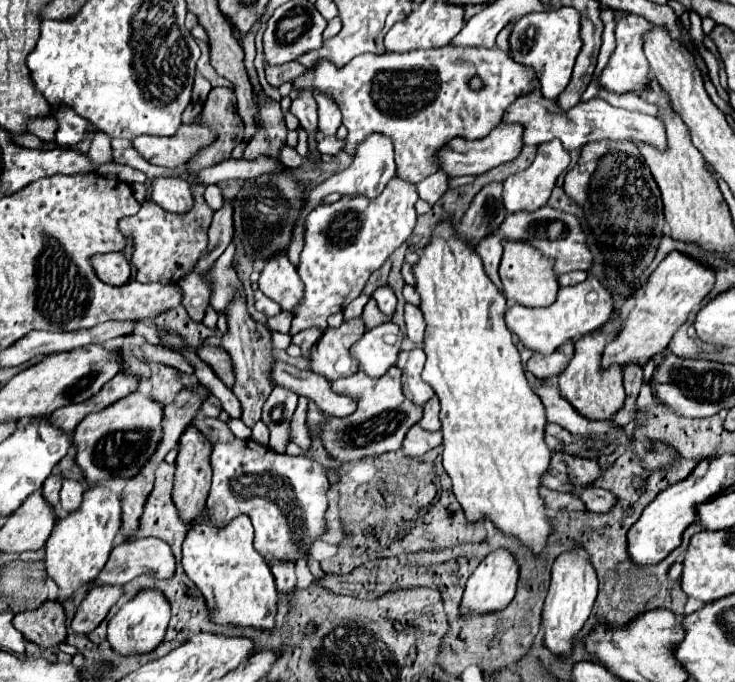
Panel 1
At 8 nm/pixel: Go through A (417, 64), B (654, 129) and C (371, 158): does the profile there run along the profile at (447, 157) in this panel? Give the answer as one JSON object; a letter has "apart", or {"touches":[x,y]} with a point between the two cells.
{"A":{"touches":[463,138]},"B":{"touches":[519,124]},"C":"apart"}

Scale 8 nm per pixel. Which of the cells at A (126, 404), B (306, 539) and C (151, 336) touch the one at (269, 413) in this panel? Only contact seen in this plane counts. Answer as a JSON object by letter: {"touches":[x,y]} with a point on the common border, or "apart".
{"A":"apart","B":{"touches":[276,450]},"C":"apart"}

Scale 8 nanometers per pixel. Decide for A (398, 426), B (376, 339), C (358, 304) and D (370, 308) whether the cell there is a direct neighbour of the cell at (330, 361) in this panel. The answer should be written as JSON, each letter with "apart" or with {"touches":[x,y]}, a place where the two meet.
{"A":{"touches":[344,376]},"B":{"touches":[351,351]},"C":{"touches":[352,318]},"D":{"touches":[363,322]}}

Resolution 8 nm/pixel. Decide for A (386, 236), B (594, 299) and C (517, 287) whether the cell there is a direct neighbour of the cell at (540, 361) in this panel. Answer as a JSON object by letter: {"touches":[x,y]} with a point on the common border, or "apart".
{"A":"apart","B":{"touches":[554,350]},"C":"apart"}

